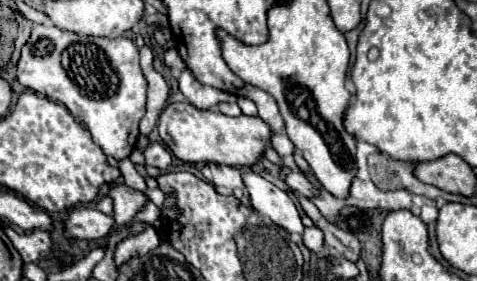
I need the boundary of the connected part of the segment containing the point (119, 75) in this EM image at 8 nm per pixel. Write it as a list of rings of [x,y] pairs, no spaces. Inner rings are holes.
[[[34,25],[28,43],[22,49],[22,57],[18,61],[18,81],[40,93],[46,95],[62,105],[88,127],[96,145],[114,159],[126,159],[138,141],[138,123],[146,113],[146,77],[140,67],[138,47],[128,37],[108,39],[108,37],[80,37],[76,33],[60,31],[54,25]]]

